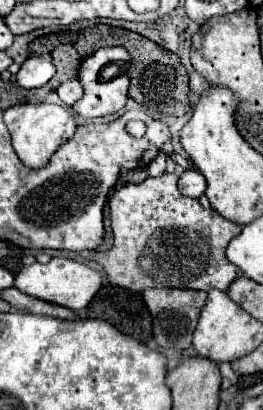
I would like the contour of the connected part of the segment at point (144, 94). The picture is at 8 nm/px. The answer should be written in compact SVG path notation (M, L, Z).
M95 25L95 27L87 27L79 33L79 39L75 43L75 49L79 51L81 57L87 57L91 53L95 53L99 47L103 45L121 45L125 49L129 49L131 53L131 87L129 87L129 97L135 99L139 105L157 111L161 115L185 115L191 109L189 103L189 87L187 87L187 71L181 65L179 57L175 53L163 51L157 43L141 37L139 33L133 31L125 31L125 29L115 29L109 25Z

